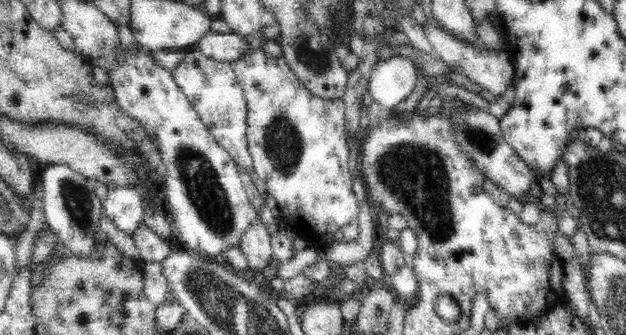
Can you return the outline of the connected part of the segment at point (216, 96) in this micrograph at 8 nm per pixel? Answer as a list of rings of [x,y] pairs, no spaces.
[[[192,49],[187,51],[178,66],[172,70],[172,73],[176,84],[183,94],[187,96],[187,100],[191,101],[191,105],[199,115],[201,122],[209,129],[219,146],[223,147],[232,156],[241,171],[245,171],[250,175],[252,182],[262,197],[262,208],[259,211],[261,222],[270,236],[275,235],[280,230],[277,220],[280,217],[274,216],[271,209],[266,205],[265,198],[268,194],[265,183],[255,174],[252,165],[246,135],[248,129],[246,123],[246,98],[231,63],[209,58],[205,53]]]

